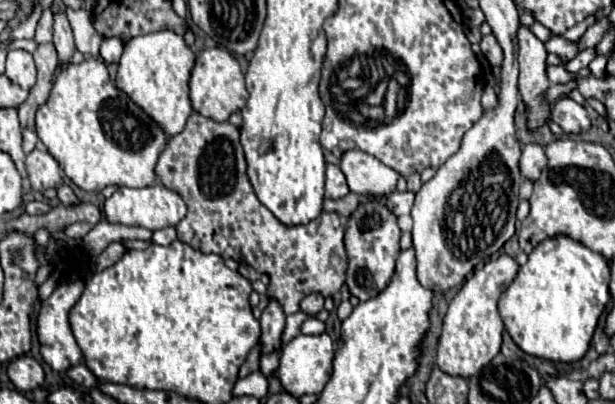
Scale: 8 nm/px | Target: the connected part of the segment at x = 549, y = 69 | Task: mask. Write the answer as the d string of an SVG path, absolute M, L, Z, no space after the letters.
M546 66L546 76L548 76L548 80L552 82L552 84L564 84L564 82L568 82L568 80L572 80L572 78L576 78L576 74L570 74L570 72L566 72L566 68L564 66Z

